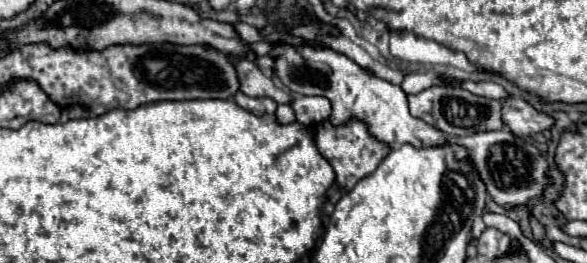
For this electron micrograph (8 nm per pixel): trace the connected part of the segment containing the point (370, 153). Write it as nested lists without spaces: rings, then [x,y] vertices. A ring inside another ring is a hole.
[[[324,120],[316,126],[312,126],[312,132],[314,132],[314,144],[316,144],[318,152],[334,168],[336,184],[344,192],[350,192],[354,188],[354,182],[362,180],[366,174],[374,172],[378,162],[382,162],[382,158],[386,158],[386,154],[390,152],[390,146],[386,142],[380,142],[378,138],[374,138],[368,132],[368,124],[360,122],[360,120],[348,120],[346,124],[340,124],[340,126],[334,126],[330,120]]]

